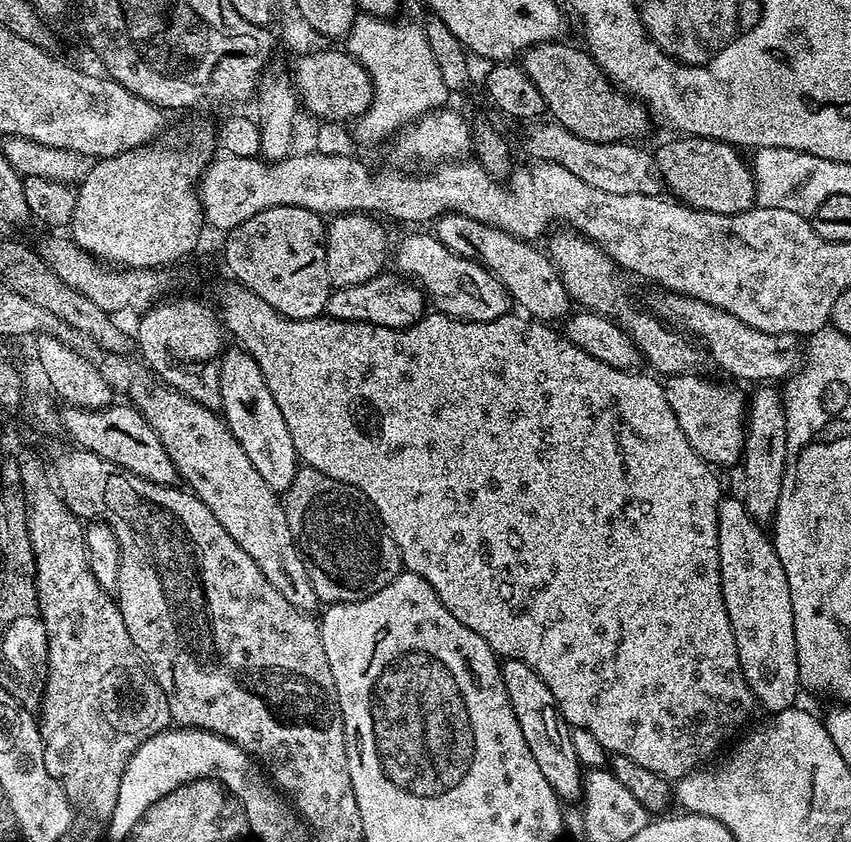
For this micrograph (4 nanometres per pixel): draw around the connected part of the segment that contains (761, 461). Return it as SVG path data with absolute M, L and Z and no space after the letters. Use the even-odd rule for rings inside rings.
M760 386L746 400L746 427L744 430L744 493L742 499L750 518L762 526L771 525L776 519L778 498L782 494L782 478L786 470L786 410L781 389Z

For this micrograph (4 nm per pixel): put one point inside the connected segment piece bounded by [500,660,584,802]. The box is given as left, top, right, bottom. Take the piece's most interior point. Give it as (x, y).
(548, 734)

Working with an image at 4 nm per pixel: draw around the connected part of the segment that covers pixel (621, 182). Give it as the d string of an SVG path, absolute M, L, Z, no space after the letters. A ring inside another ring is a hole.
M547 122L531 125L532 133L524 140L524 148L536 162L561 164L574 178L582 178L594 186L594 190L606 190L606 194L646 194L658 196L662 192L660 173L656 171L656 161L651 151L647 152L636 142L621 142L619 144L595 144L589 140L578 138L561 124Z

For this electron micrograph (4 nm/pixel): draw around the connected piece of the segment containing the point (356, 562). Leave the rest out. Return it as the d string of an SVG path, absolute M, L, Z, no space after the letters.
M300 466L294 482L282 493L282 503L317 601L330 605L365 600L400 575L402 561L394 538L384 529L372 503L354 486Z

